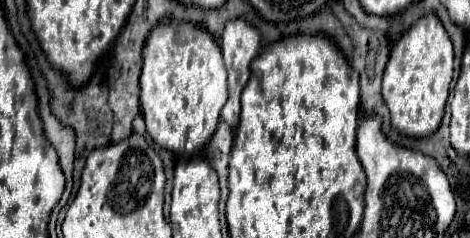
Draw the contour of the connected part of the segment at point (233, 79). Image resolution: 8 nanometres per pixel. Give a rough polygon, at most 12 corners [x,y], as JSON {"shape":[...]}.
{"shape":[[246,19],[226,23],[220,39],[228,69],[222,119],[240,121],[240,95],[260,33]]}

